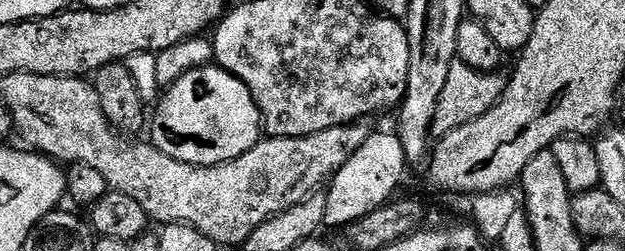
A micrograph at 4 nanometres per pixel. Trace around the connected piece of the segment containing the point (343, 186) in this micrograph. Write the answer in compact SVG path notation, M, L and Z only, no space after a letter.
M372 132L365 140L365 144L361 144L361 148L357 148L357 152L353 152L353 156L349 156L349 160L345 160L345 164L335 173L335 177L330 179L325 190L327 199L324 227L352 226L357 220L369 216L369 212L386 206L396 197L395 189L402 184L403 173L407 169L409 169L407 153L398 133Z

